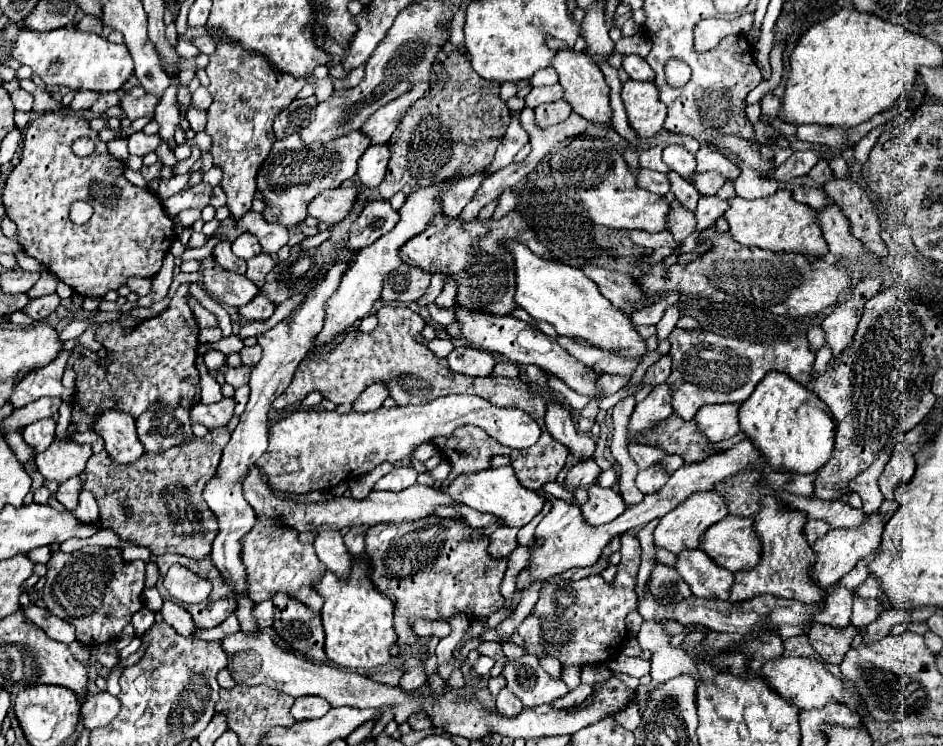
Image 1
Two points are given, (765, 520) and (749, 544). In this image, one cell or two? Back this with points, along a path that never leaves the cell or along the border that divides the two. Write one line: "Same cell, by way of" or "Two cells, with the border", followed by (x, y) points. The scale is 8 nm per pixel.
Two cells, with the border (734, 574), (743, 570), (751, 571), (751, 568), (756, 568), (760, 564), (762, 548), (760, 538), (754, 529), (754, 518)

